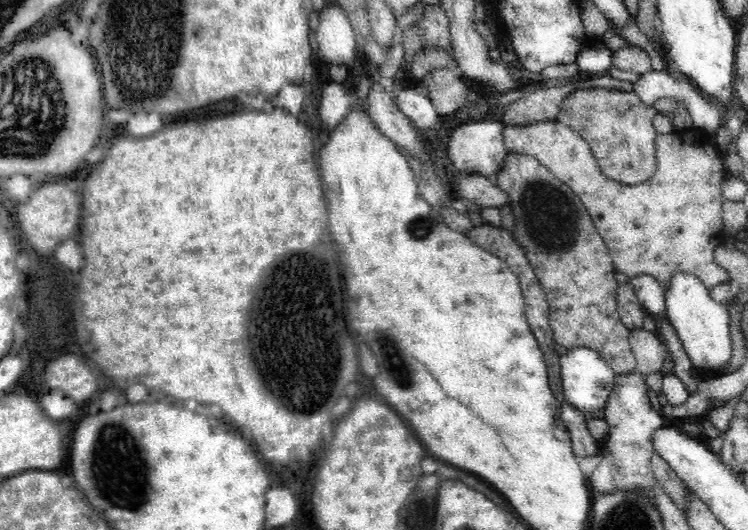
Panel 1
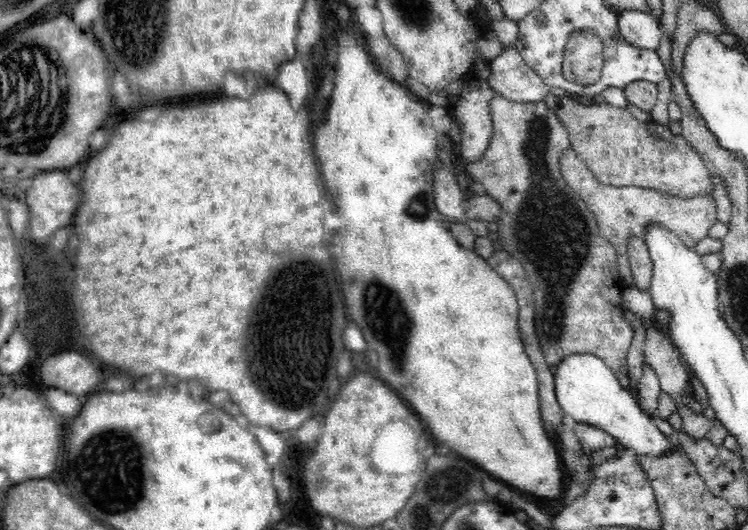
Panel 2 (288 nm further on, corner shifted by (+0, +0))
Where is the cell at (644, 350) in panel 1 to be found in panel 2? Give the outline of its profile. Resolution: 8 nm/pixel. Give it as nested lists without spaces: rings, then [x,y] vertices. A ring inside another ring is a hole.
[[[650,326],[648,332],[646,332],[644,356],[646,356],[646,364],[650,364],[650,366],[656,370],[656,374],[658,374],[658,378],[660,378],[660,386],[662,386],[662,390],[664,390],[666,394],[670,394],[670,396],[674,398],[674,402],[678,404],[678,412],[680,412],[680,418],[682,418],[682,432],[684,432],[686,436],[694,438],[694,440],[702,440],[702,438],[706,438],[708,432],[710,432],[710,428],[712,428],[714,424],[712,424],[704,414],[696,414],[694,410],[690,410],[690,408],[684,406],[682,394],[684,394],[684,392],[688,390],[688,386],[690,386],[692,370],[684,364],[680,352],[678,352],[676,346],[672,344],[672,340],[670,340],[668,336],[664,336],[662,332],[658,332],[654,326]]]

